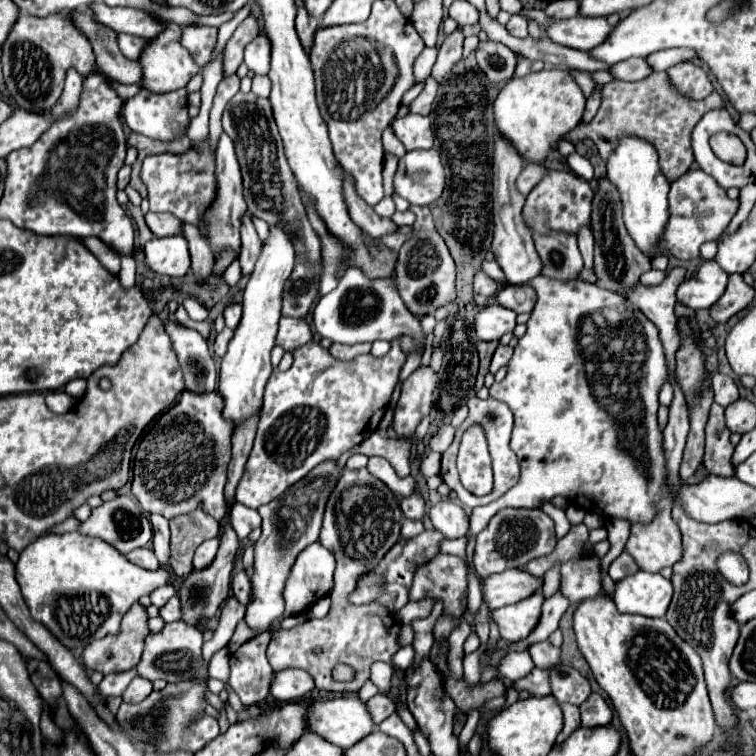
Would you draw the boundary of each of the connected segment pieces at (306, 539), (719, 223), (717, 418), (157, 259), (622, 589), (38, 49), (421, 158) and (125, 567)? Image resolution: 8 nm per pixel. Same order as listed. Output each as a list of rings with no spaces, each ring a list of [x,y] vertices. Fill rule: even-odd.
[[[336,459],[322,461],[322,465],[316,465],[314,471],[310,471],[294,489],[286,489],[278,501],[272,501],[270,505],[260,507],[262,515],[262,537],[256,541],[256,553],[254,553],[254,577],[252,577],[252,589],[254,589],[254,601],[246,607],[246,623],[256,633],[268,629],[276,617],[284,613],[284,583],[290,573],[292,563],[296,561],[298,553],[308,547],[310,543],[318,541],[324,507],[334,491],[338,479],[342,475],[342,469],[338,467]]]
[[[692,167],[688,169],[678,181],[670,183],[668,193],[668,223],[660,237],[660,247],[666,257],[676,257],[682,261],[698,259],[700,257],[700,245],[706,241],[718,239],[730,219],[736,215],[740,201],[730,199],[726,191],[702,169]]]
[[[712,403],[710,419],[706,425],[704,467],[708,469],[708,473],[718,477],[734,477],[732,453],[734,453],[734,445],[730,443],[730,431],[724,423],[724,407]]]
[[[182,235],[152,239],[144,245],[146,267],[152,273],[168,277],[184,277],[190,269],[190,255]]]
[[[638,571],[616,583],[614,603],[620,613],[664,617],[672,601],[672,583],[660,573]]]
[[[20,13],[18,25],[10,31],[6,45],[2,47],[2,67],[8,91],[16,105],[46,111],[58,101],[64,77],[70,67],[76,67],[78,73],[88,77],[94,69],[94,53],[88,37],[78,29],[72,17],[66,13],[56,13],[50,17],[30,17],[28,13]]]
[[[436,149],[408,151],[394,175],[394,189],[412,205],[430,205],[438,201],[446,187],[446,173]]]
[[[80,531],[74,533],[50,533],[28,545],[16,563],[16,581],[22,589],[24,601],[36,621],[46,625],[54,637],[58,637],[68,649],[82,649],[88,643],[106,637],[108,633],[118,633],[120,619],[140,597],[150,595],[154,589],[168,585],[172,581],[172,571],[160,567],[156,571],[142,569],[132,565],[116,547],[108,545],[98,537],[82,535]]]

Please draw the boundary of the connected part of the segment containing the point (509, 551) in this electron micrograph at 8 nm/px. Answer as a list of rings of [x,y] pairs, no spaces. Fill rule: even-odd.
[[[502,509],[496,513],[488,527],[478,535],[474,565],[480,577],[490,577],[512,567],[522,567],[532,559],[550,555],[556,547],[554,521],[540,509]]]

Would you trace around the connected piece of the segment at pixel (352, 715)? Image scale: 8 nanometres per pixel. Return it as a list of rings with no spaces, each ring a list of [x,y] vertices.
[[[356,695],[314,701],[306,717],[306,733],[316,733],[342,749],[352,747],[372,731],[370,713]]]

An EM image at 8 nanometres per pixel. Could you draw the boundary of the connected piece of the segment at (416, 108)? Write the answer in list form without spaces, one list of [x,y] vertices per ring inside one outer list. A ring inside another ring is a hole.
[[[428,77],[426,79],[426,85],[422,89],[422,93],[408,105],[410,113],[420,113],[420,115],[428,115],[432,111],[432,103],[434,103],[434,97],[436,97],[436,89],[439,84],[436,83],[434,77]]]

